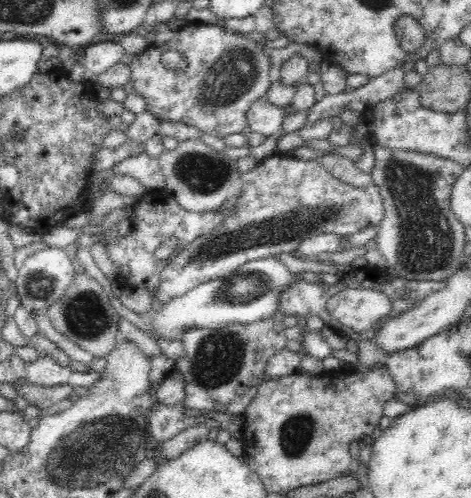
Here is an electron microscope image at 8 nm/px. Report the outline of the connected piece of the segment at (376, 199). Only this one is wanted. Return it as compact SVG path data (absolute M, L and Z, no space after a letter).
M274 152L272 155L269 155L261 160L259 160L259 164L255 166L250 171L242 172L241 175L242 188L239 190L237 194L237 201L232 207L233 215L228 215L225 217L220 223L219 226L215 226L211 232L207 234L203 234L198 236L193 240L193 242L187 243L183 247L181 247L171 259L166 261L164 267L161 270L161 274L159 274L159 288L157 290L153 290L150 292L151 298L151 309L148 314L150 316L150 312L161 305L164 305L166 302L169 302L171 299L179 298L183 296L188 290L203 284L204 282L209 282L218 278L223 278L231 274L235 269L239 268L240 265L244 265L246 262L251 260L259 260L261 258L270 258L273 255L280 254L282 252L292 253L299 246L299 242L301 240L305 240L305 238L309 238L314 235L322 235L322 234L338 234L339 236L347 236L353 234L354 232L359 232L361 230L365 230L368 228L377 228L379 222L381 222L381 218L383 218L383 214L385 214L384 206L382 205L381 195L379 195L379 189L373 185L373 183L369 183L365 189L357 189L357 187L353 187L349 184L345 184L339 180L337 180L333 175L326 170L323 163L320 159L302 159L296 156L290 155L287 153L278 153Z

